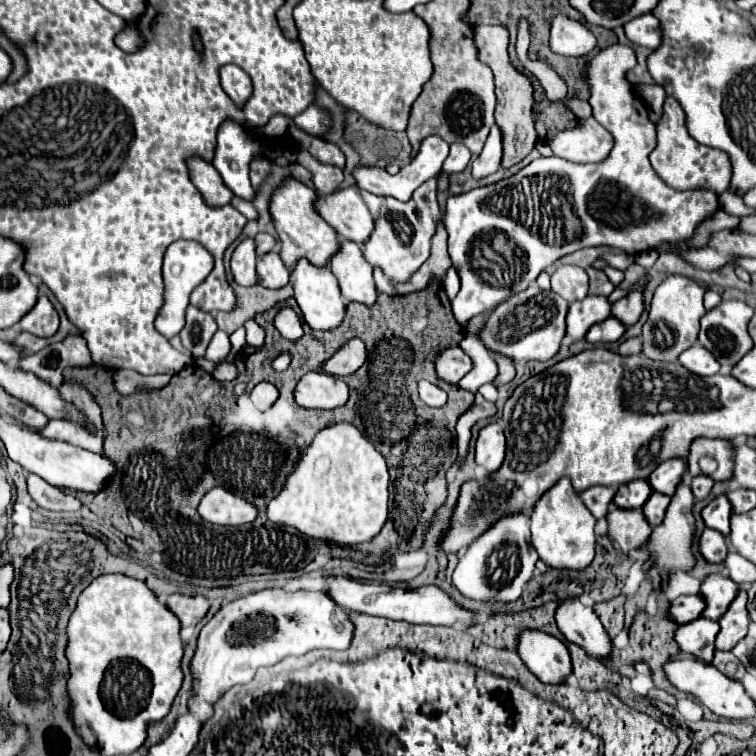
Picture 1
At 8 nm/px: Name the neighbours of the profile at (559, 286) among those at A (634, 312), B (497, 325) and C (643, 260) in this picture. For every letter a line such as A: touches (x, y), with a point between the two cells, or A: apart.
A: apart
B: touches (560, 296)
C: apart

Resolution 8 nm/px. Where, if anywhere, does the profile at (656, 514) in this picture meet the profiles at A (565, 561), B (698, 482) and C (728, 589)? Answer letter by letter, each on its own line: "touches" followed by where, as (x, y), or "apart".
A: apart
B: apart
C: apart

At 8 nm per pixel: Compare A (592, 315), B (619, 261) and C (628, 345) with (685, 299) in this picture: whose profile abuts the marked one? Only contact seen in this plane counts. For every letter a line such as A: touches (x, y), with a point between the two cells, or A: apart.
A: apart
B: apart
C: touches (641, 345)

